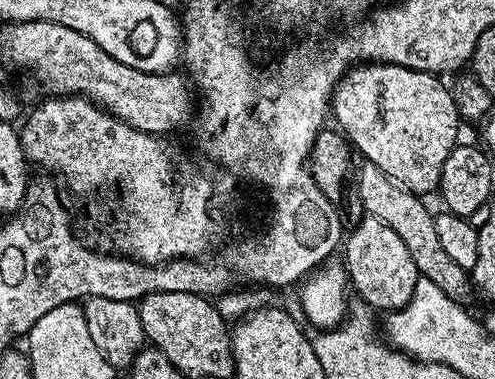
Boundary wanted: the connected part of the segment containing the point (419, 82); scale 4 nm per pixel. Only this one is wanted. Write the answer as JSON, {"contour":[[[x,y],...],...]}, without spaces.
{"contour":[[[361,63],[356,67],[350,68],[338,80],[333,90],[333,100],[331,102],[331,117],[335,122],[336,128],[349,138],[349,144],[353,146],[358,154],[362,153],[365,161],[375,163],[375,167],[379,167],[379,171],[383,171],[392,181],[398,181],[400,185],[411,190],[415,194],[423,194],[436,190],[441,184],[441,172],[443,171],[443,163],[447,163],[447,155],[451,155],[453,146],[458,144],[457,125],[459,126],[459,118],[457,116],[457,108],[453,102],[453,96],[449,94],[449,85],[446,84],[440,76],[424,73],[423,71],[415,71],[407,67],[399,67],[398,65],[378,65],[376,63]]]}

